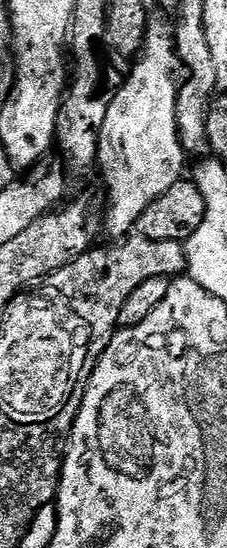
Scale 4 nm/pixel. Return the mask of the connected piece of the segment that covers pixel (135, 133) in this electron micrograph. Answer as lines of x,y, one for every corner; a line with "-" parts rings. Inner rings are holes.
152,19
147,25
147,37
141,55
134,61
135,69
127,76
123,85
111,97
109,114
105,114
105,126
99,131
98,171
103,171
107,183
107,217
101,220
111,238
126,238
136,231
141,214
145,212
169,186
173,186
184,175
183,158
185,151
179,140
177,118
175,117
175,98
177,80
171,75
180,71
181,65
175,47
175,33
172,25
163,20

